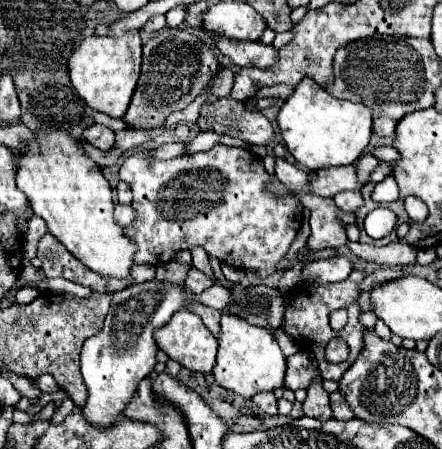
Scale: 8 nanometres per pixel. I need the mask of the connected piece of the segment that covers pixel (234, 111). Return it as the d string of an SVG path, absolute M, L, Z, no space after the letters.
M230 97L220 99L220 101L208 105L206 109L202 109L200 117L198 117L198 127L202 131L212 129L212 131L222 133L222 135L238 137L238 139L242 139L242 141L246 141L250 145L268 145L274 139L274 127L260 111L248 111L240 101L232 101Z

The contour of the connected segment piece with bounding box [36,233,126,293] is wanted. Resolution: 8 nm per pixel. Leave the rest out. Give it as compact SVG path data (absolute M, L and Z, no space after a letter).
M46 233L38 241L38 259L42 261L42 269L48 277L64 277L68 281L86 285L98 293L108 293L108 291L120 291L124 289L124 281L114 281L114 279L104 279L86 269L78 259L74 259L64 245L50 233Z

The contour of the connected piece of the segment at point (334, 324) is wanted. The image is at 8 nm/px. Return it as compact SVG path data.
M345 308L336 310L330 315L330 326L334 331L342 329L347 322L347 310Z

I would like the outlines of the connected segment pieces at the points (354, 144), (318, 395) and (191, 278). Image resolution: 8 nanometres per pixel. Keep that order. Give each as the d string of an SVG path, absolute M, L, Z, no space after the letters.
M304 79L278 113L278 127L290 155L310 171L356 163L370 143L372 109L362 103L336 99L312 79Z
M312 383L308 387L308 397L306 401L302 403L302 409L304 409L304 415L308 417L316 417L320 421L326 421L332 417L332 409L330 409L330 399L328 399L328 393L324 391L322 383Z
M192 267L190 273L188 273L188 277L186 277L186 287L192 289L194 293L202 293L204 289L212 287L214 283L216 283L214 277L208 277L206 273L200 273L196 267Z

